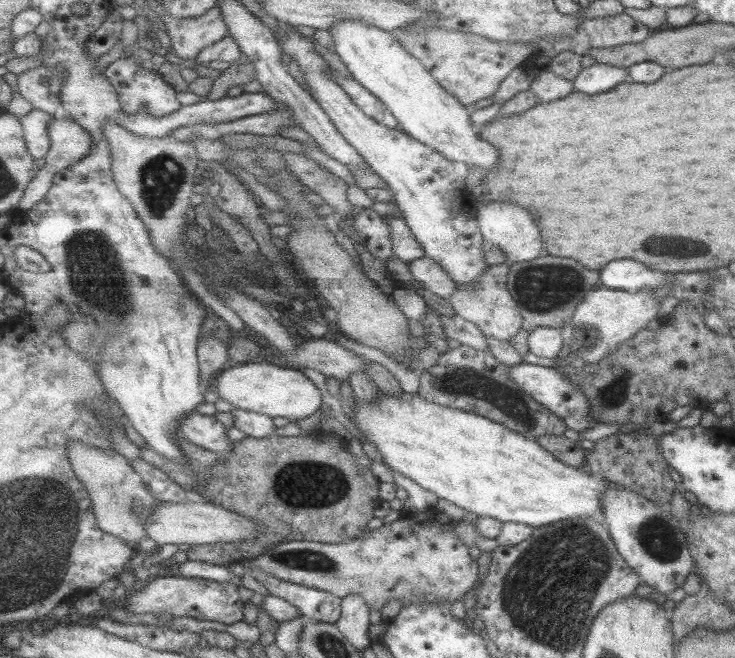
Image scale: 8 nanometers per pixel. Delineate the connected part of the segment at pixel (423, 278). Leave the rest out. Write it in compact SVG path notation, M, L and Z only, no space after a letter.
M425 256L409 262L407 265L413 280L416 280L422 289L450 300L458 290L455 279L434 259Z

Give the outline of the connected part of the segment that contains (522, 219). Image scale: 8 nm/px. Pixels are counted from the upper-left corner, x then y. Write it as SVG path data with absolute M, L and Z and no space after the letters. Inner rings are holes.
M477 202L477 210L484 240L498 246L506 254L510 264L529 262L543 254L541 234L537 230L537 224L533 222L533 216L525 208L513 206L513 204L485 204Z

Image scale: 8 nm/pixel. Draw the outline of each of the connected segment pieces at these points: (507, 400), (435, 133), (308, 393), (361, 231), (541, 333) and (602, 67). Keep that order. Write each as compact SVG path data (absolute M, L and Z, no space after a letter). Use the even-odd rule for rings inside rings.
M454 344L446 353L440 354L435 365L419 373L419 393L429 402L436 402L443 406L463 409L475 413L475 408L481 410L479 414L495 422L503 423L507 428L524 434L527 438L536 439L547 435L561 436L567 430L567 423L557 416L543 403L537 402L519 383L510 377L510 366L499 362L498 358L489 351L479 351L472 346Z
M355 20L339 22L327 31L333 37L334 51L343 59L349 72L353 74L353 79L362 83L370 92L378 95L386 103L389 110L398 118L401 130L426 146L434 147L440 154L445 155L461 168L469 166L491 170L497 164L497 158L499 158L497 148L491 146L489 142L483 142L482 135L473 130L472 109L465 106L454 94L443 87L419 59L405 50L395 33L377 26L369 26L365 22L355 22Z
M267 361L231 364L214 379L213 388L218 396L243 410L263 413L273 418L307 419L325 405L319 388L297 368ZM322 405L322 407L321 407ZM320 406L320 409L319 409Z
M360 209L352 223L355 235L366 239L366 248L374 257L384 262L385 266L389 258L398 257L394 253L390 223L383 221L375 210Z
M539 327L529 332L524 341L524 349L536 356L557 360L563 344L566 344L566 342L562 335L562 329Z
M593 63L580 70L575 76L575 91L585 94L607 92L627 75L627 67L611 66L610 64Z

